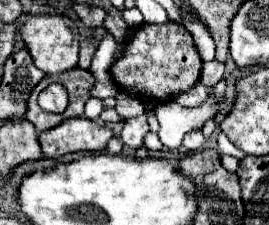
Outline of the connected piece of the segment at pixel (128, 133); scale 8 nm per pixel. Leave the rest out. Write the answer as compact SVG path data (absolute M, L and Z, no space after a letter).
M143 102L145 106L145 114L143 116L135 116L135 118L129 118L121 130L121 140L125 146L137 150L143 146L143 136L149 132L149 124L147 124L147 112L155 108L153 102Z

